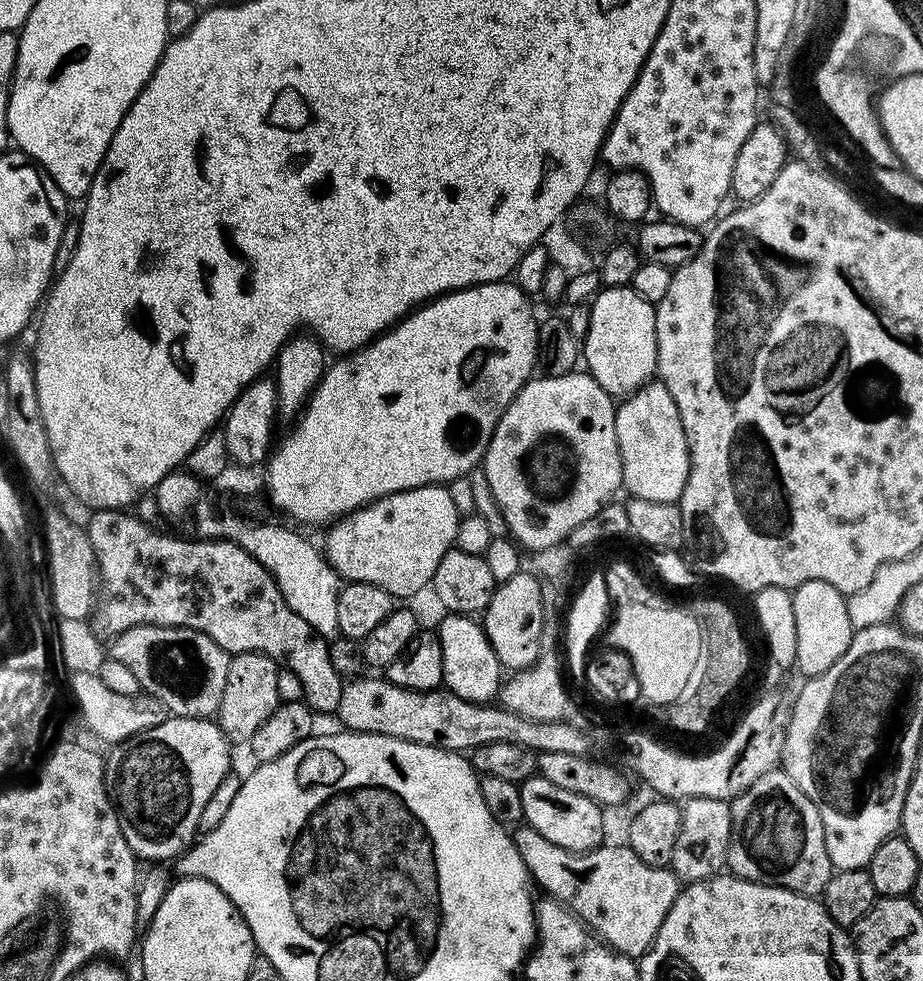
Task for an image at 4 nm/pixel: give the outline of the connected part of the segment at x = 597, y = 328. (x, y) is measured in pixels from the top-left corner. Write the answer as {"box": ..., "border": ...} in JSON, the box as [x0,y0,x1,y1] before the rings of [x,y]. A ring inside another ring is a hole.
{"box":[582,288,656,398],"border":[[[605,288],[591,301],[592,313],[590,314],[589,332],[582,339],[582,360],[586,365],[589,376],[593,376],[613,398],[623,398],[637,392],[642,385],[649,383],[656,372],[656,309],[653,304],[646,302],[632,289]]]}

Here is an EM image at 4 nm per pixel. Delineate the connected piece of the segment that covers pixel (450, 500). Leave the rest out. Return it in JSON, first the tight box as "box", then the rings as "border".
{"box":[322,484,462,598],"border":[[[427,484],[405,492],[382,496],[372,504],[341,516],[327,529],[328,537],[322,543],[322,551],[332,569],[348,582],[366,582],[386,590],[394,598],[412,596],[431,585],[434,570],[442,562],[442,554],[452,549],[456,542],[456,531],[462,519],[462,512],[456,509],[456,500],[448,493],[447,487]]]}

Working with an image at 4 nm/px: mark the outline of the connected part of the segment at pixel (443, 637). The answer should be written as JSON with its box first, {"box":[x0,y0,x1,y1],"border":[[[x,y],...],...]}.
{"box":[436,613,504,703],"border":[[[447,613],[436,629],[442,650],[443,685],[449,692],[466,701],[491,703],[498,695],[504,680],[504,667],[484,632],[483,625],[463,613]]]}

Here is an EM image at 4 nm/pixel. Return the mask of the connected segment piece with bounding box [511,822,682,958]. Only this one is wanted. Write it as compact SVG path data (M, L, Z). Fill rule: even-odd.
M524 822L519 825L511 833L512 845L518 850L518 858L522 858L522 862L526 866L529 876L532 877L535 887L540 888L547 894L551 899L557 900L559 904L564 905L568 908L579 920L582 921L586 927L592 929L613 952L621 952L624 956L631 956L633 958L639 958L647 952L648 947L654 942L654 938L658 934L658 930L662 926L662 922L666 918L666 914L670 914L670 906L674 906L674 902L678 898L682 884L677 879L675 873L671 867L666 868L655 868L650 866L646 862L642 862L642 858L638 858L638 854L634 854L634 850L630 850L623 843L620 844L608 844L605 843L599 848L591 848L589 852L571 852L566 850L562 846L554 846L554 842L550 842L550 838L542 838L542 834L538 834L538 830L534 830L528 823Z

